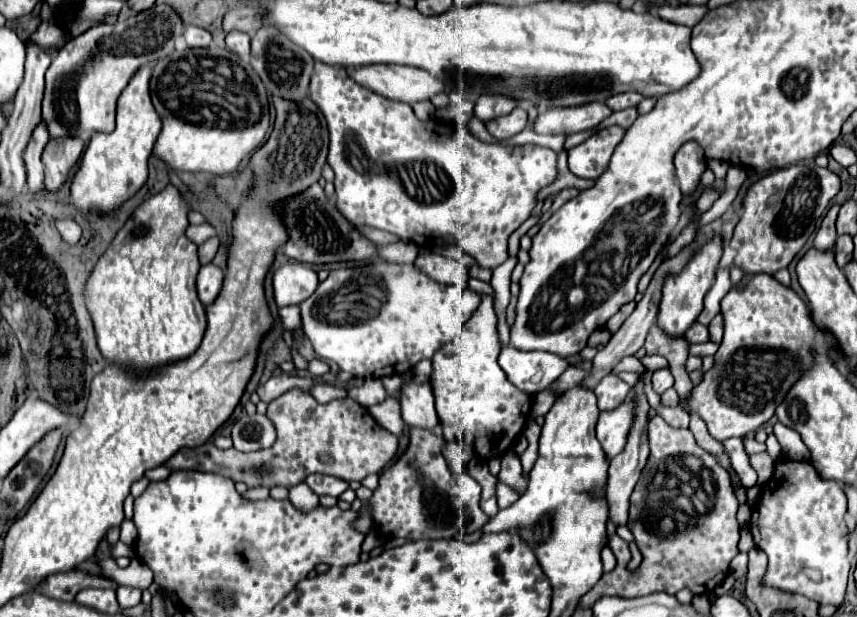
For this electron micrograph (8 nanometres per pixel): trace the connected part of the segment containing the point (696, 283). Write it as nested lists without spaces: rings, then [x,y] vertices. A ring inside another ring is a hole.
[[[715,235],[709,243],[705,243],[705,247],[701,247],[701,251],[697,251],[697,255],[693,255],[693,259],[685,265],[685,271],[681,271],[677,279],[669,279],[669,283],[665,283],[661,311],[657,315],[657,327],[661,327],[665,335],[683,337],[685,331],[697,321],[699,313],[703,311],[703,297],[715,281],[715,269],[721,259],[721,253],[723,253],[723,241],[719,235]]]

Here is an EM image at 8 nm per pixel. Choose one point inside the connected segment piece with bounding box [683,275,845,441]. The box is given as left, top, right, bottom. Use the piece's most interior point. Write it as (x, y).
(770, 341)

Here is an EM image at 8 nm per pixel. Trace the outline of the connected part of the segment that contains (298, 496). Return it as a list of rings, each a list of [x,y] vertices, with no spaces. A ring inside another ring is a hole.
[[[305,483],[289,489],[289,501],[295,505],[297,511],[303,511],[303,513],[309,513],[315,507],[319,507],[319,497],[313,495],[313,491],[305,487]]]

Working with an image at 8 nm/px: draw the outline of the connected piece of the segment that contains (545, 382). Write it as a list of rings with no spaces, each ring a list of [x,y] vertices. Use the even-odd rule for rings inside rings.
[[[505,347],[499,355],[499,365],[517,389],[535,395],[547,389],[569,367],[569,361],[549,351],[525,353]]]

